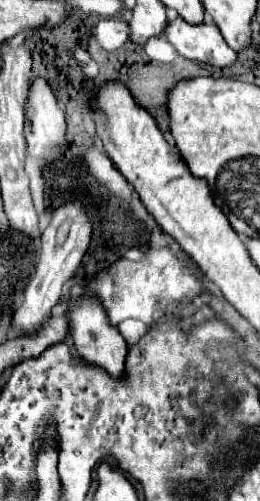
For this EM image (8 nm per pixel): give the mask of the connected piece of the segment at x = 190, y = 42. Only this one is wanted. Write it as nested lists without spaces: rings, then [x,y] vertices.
[[[176,17],[168,23],[164,35],[176,51],[190,61],[208,63],[212,67],[230,67],[236,63],[238,55],[226,45],[220,29],[210,19],[202,25],[188,25]]]

